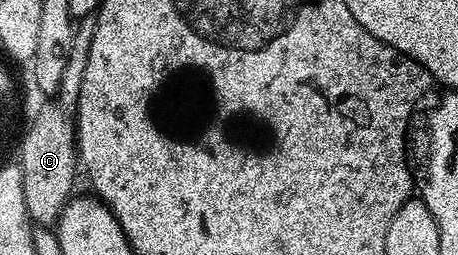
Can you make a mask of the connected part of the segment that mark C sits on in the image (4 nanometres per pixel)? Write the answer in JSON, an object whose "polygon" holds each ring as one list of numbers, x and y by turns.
{"polygon":[[94,18,78,20,73,49,69,53,69,65,65,65,65,73,57,92,59,103,52,102,45,109,45,113,38,116,37,121,26,124,27,132,19,143,17,162,23,174,25,209,31,223,40,228,50,228,58,224,59,215,74,192,71,190,75,187,75,167,77,171,77,140,73,112,79,101,81,77,85,77,85,61,89,45,93,41,94,28]]}

